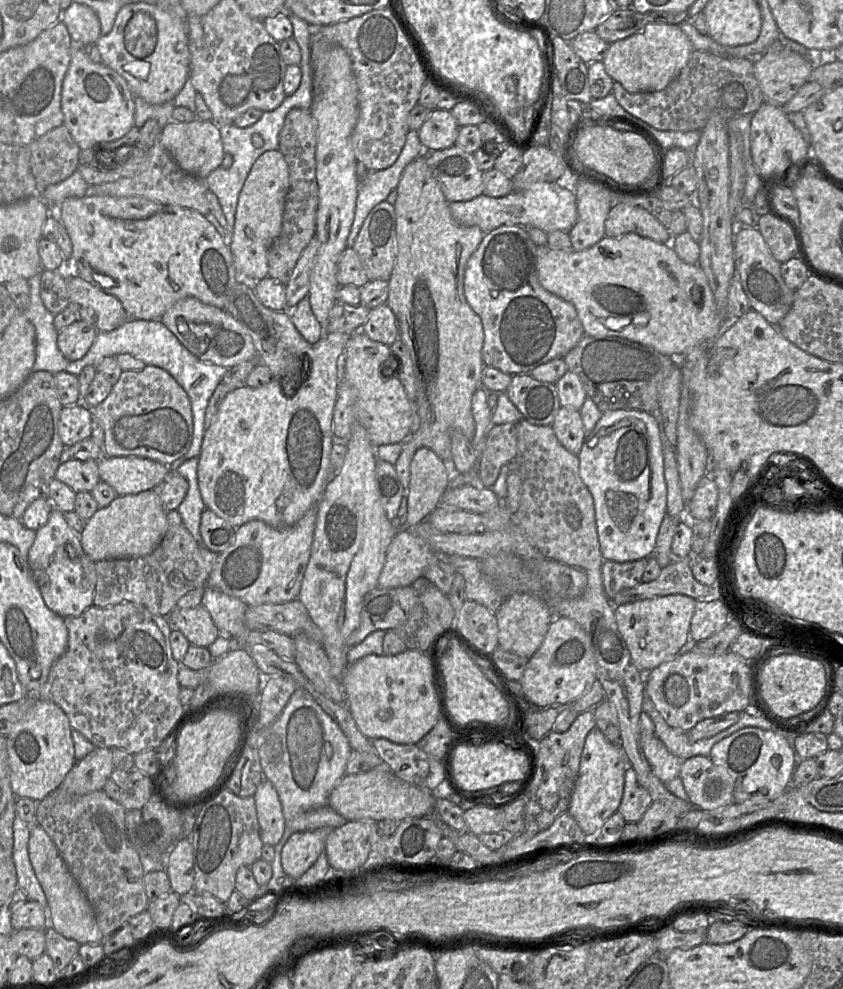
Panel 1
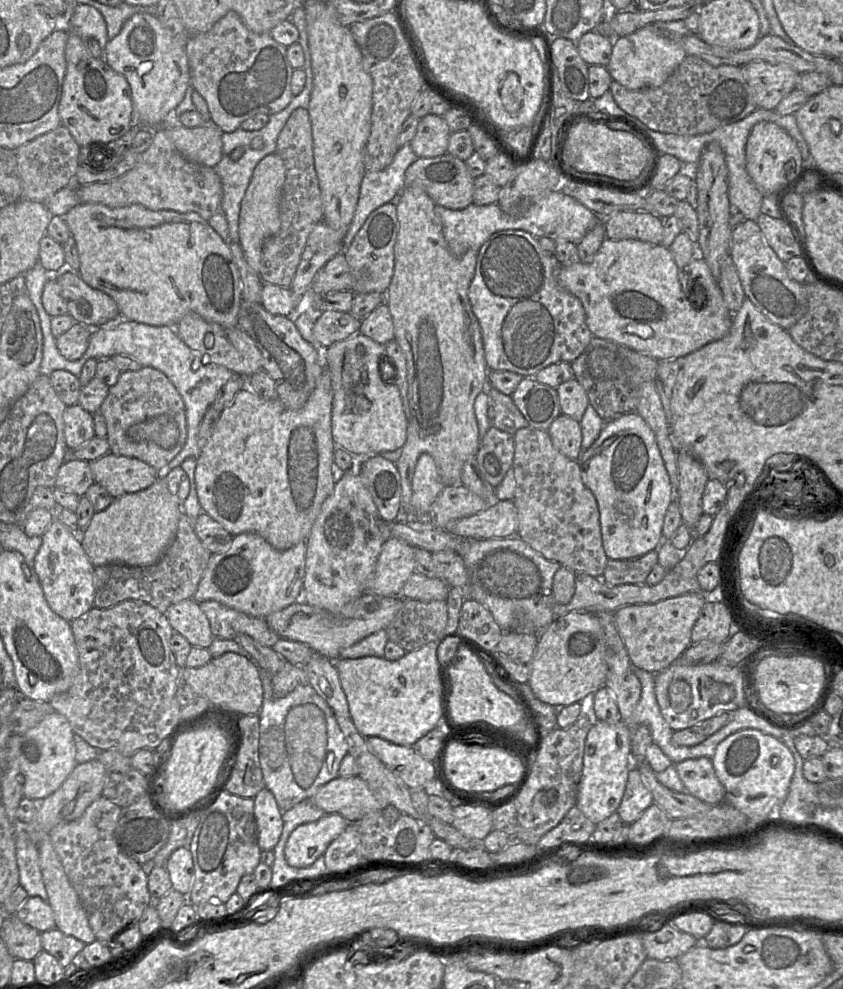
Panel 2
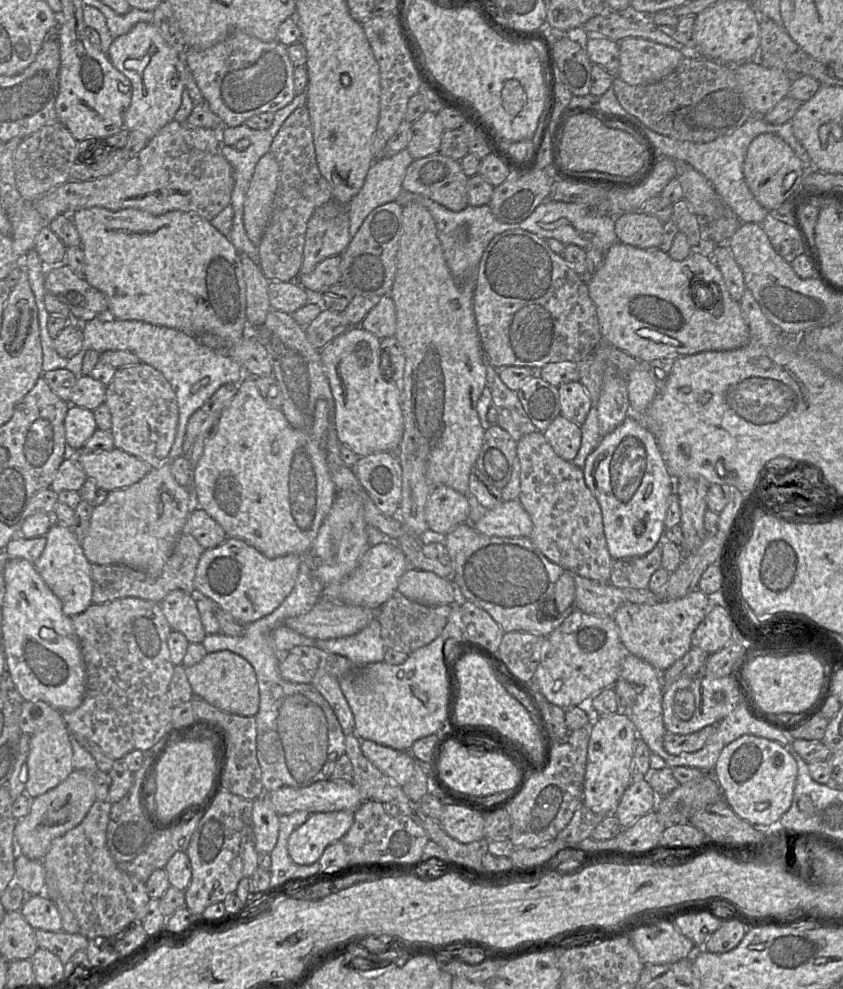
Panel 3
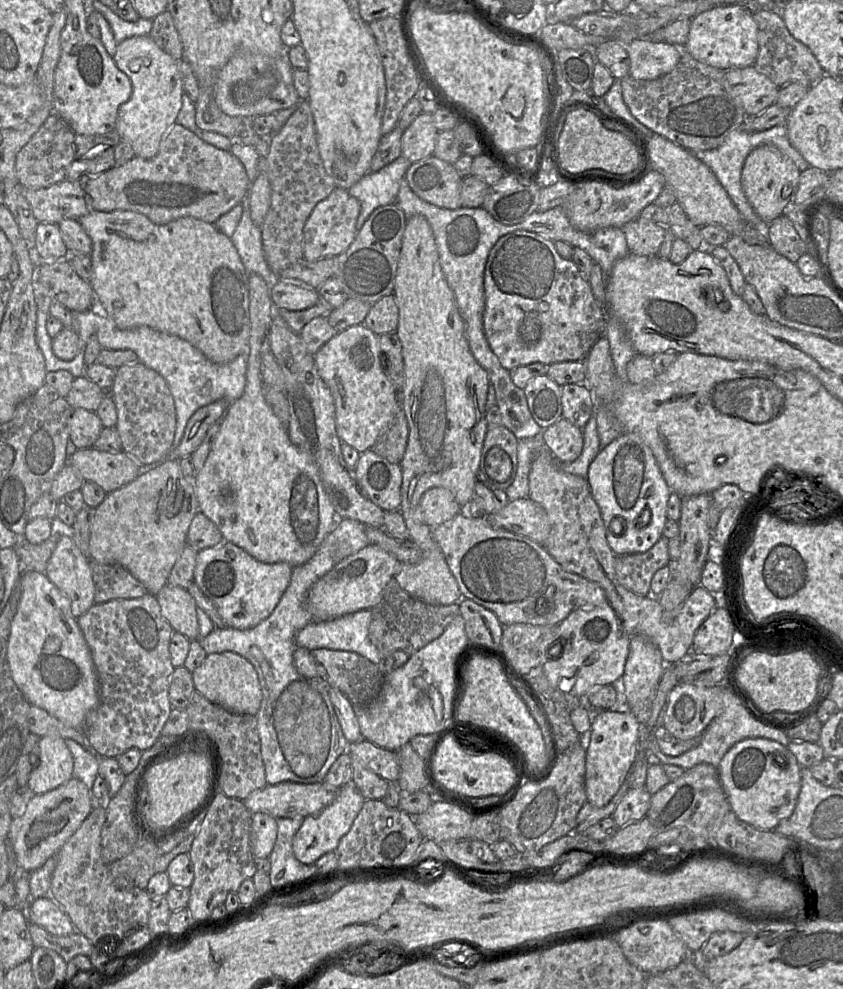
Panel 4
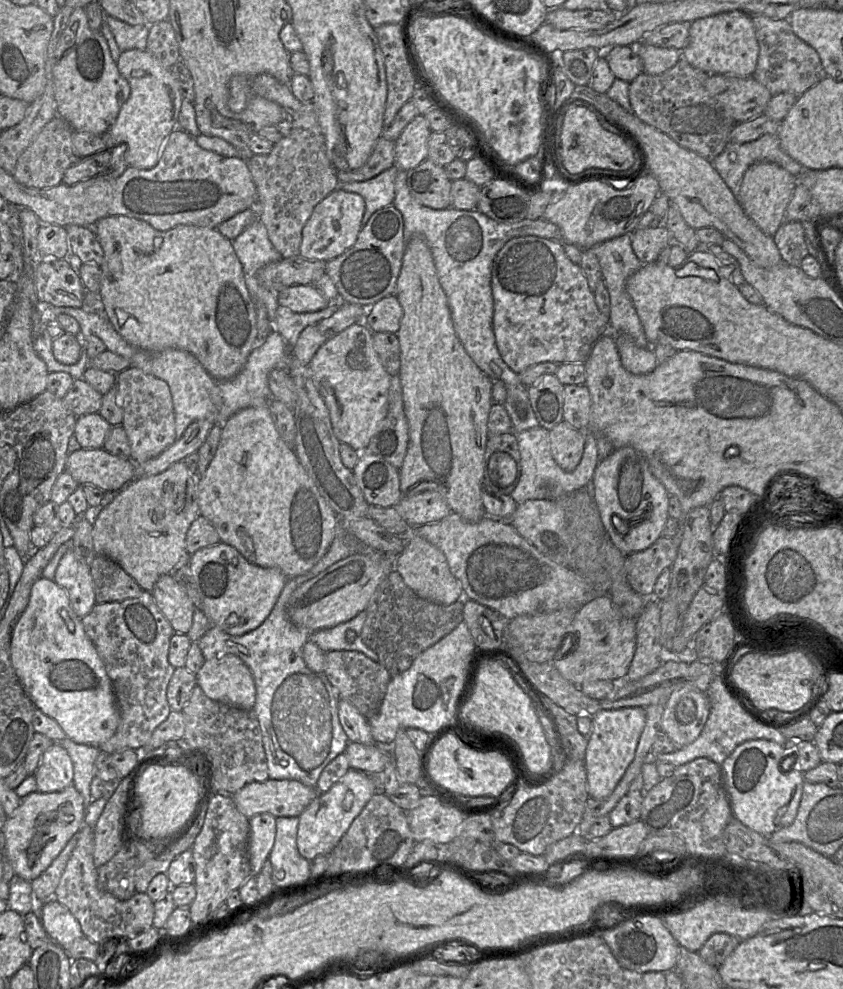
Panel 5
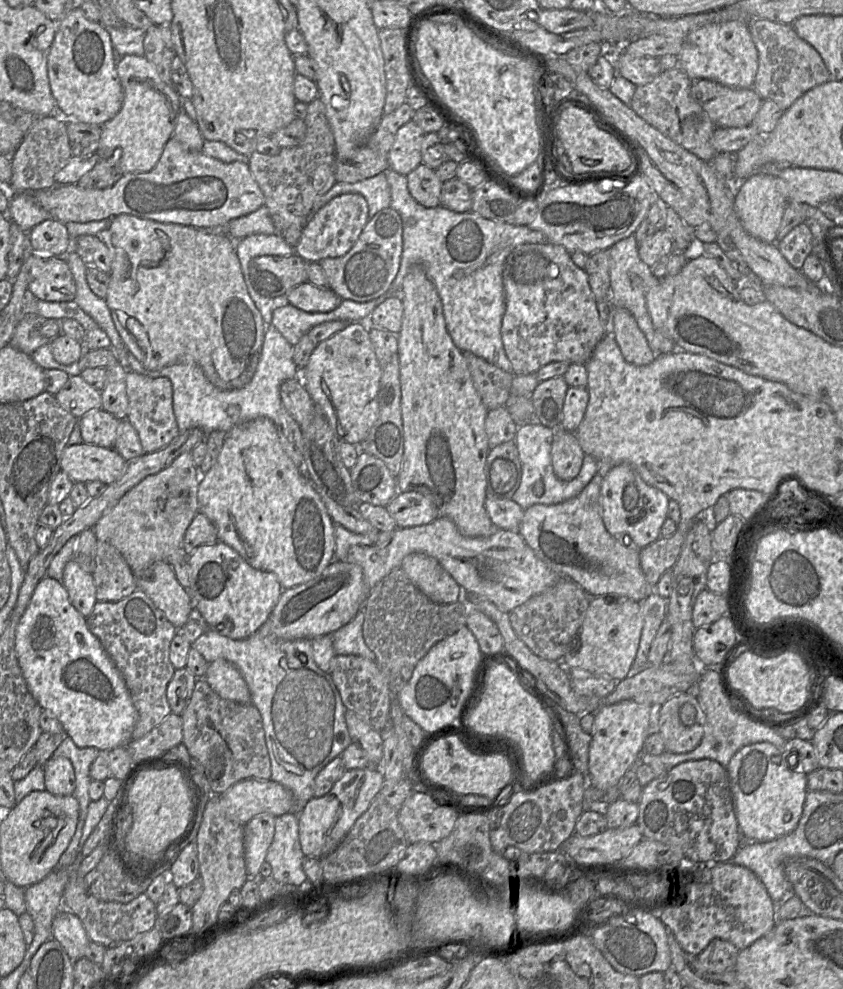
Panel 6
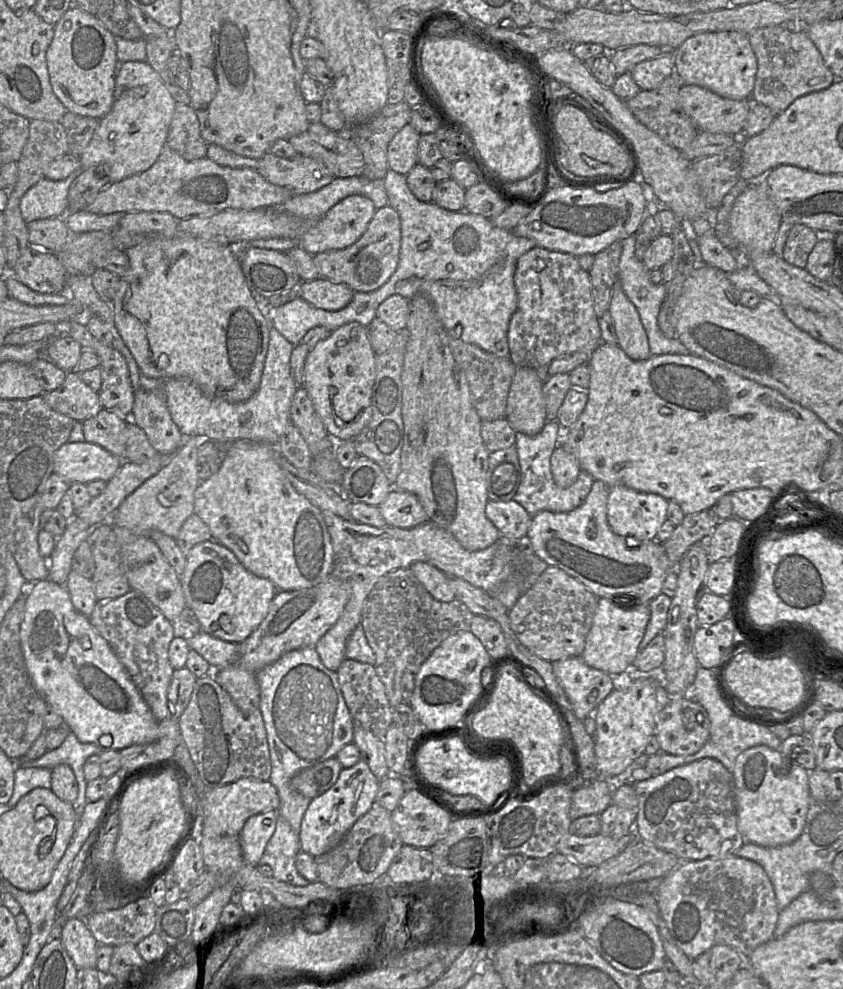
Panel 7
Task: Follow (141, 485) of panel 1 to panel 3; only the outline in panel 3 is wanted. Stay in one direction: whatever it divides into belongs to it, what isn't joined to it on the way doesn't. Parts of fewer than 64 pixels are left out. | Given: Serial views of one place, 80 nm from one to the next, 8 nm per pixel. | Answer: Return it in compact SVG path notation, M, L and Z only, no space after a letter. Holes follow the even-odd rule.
M116 448L100 453L79 452L76 453L76 459L87 478L107 492L132 486L150 470L139 458Z

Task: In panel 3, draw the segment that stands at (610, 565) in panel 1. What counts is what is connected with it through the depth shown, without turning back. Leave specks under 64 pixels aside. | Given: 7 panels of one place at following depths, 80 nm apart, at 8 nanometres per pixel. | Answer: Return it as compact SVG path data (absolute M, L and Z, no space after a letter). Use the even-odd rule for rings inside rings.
M658 542L652 551L641 557L612 558L609 582L621 588L648 588L652 574L662 567L662 544Z

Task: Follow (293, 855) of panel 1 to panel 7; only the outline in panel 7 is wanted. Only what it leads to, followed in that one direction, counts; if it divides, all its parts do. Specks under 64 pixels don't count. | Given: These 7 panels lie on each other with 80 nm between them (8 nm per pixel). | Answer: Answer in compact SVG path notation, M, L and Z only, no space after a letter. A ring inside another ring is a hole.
M364 759L350 768L343 768L337 781L327 791L311 799L299 830L300 850L318 857L335 848L354 823L370 810L379 784L380 780Z

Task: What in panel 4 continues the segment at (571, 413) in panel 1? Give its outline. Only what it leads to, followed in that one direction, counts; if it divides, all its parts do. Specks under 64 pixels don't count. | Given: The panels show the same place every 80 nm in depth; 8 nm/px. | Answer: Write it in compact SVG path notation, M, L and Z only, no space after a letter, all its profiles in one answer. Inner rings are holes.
M564 418L544 429L540 434L544 446L553 454L558 462L576 460L583 448L582 429Z

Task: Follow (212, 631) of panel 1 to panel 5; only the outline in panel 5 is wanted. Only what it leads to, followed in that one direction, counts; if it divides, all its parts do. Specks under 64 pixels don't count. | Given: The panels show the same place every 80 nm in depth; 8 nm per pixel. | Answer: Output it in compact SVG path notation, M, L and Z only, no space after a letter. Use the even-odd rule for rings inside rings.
M173 573L162 575L150 593L174 633L187 634L193 623L195 606Z

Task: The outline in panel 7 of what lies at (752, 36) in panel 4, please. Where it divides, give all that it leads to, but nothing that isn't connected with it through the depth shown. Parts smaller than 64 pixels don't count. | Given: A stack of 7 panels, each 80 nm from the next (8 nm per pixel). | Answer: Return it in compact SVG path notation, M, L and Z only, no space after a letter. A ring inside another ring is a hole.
M738 31L702 32L687 38L675 51L674 75L683 85L697 85L728 99L750 99L758 69L749 35Z

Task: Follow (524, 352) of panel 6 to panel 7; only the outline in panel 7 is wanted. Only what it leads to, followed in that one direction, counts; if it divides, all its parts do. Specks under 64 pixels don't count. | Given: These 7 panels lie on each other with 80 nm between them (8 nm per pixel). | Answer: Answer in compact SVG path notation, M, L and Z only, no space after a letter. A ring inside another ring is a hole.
M536 246L519 257L514 274L518 304L508 327L510 359L516 367L543 370L558 357L576 351L593 352L602 342L599 318L595 314L589 272L570 253Z

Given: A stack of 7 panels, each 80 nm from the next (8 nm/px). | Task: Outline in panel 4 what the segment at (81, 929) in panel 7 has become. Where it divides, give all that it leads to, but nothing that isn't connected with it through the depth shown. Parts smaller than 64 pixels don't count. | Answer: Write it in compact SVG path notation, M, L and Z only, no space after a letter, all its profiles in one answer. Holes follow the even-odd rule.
M49 896L31 900L26 915L30 923L41 926L55 936L68 936L75 931L67 914Z

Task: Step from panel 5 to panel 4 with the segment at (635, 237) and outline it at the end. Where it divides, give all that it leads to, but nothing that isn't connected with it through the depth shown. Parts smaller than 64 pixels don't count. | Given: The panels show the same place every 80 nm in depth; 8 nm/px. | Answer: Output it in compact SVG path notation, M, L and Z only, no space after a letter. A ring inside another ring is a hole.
M636 218L622 227L630 253L654 256L664 240L666 226Z

